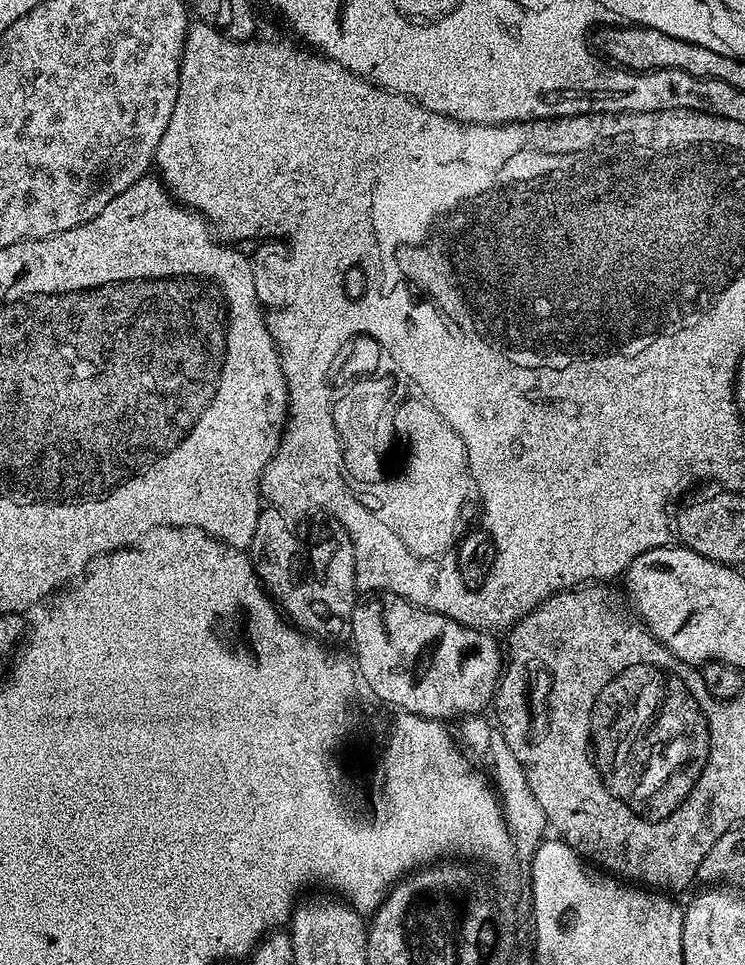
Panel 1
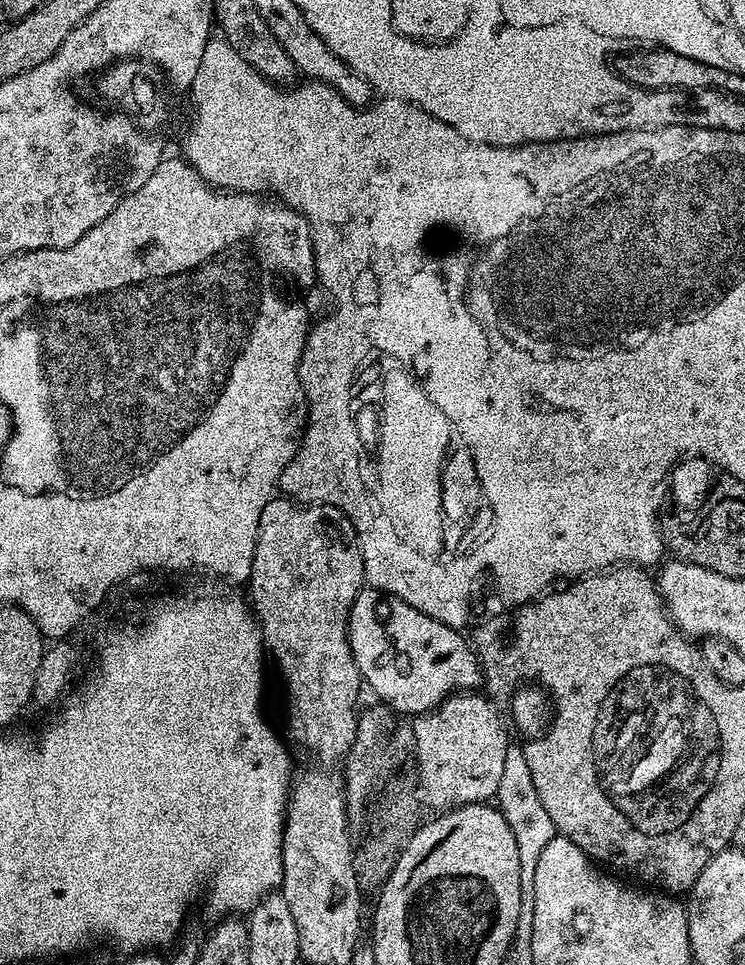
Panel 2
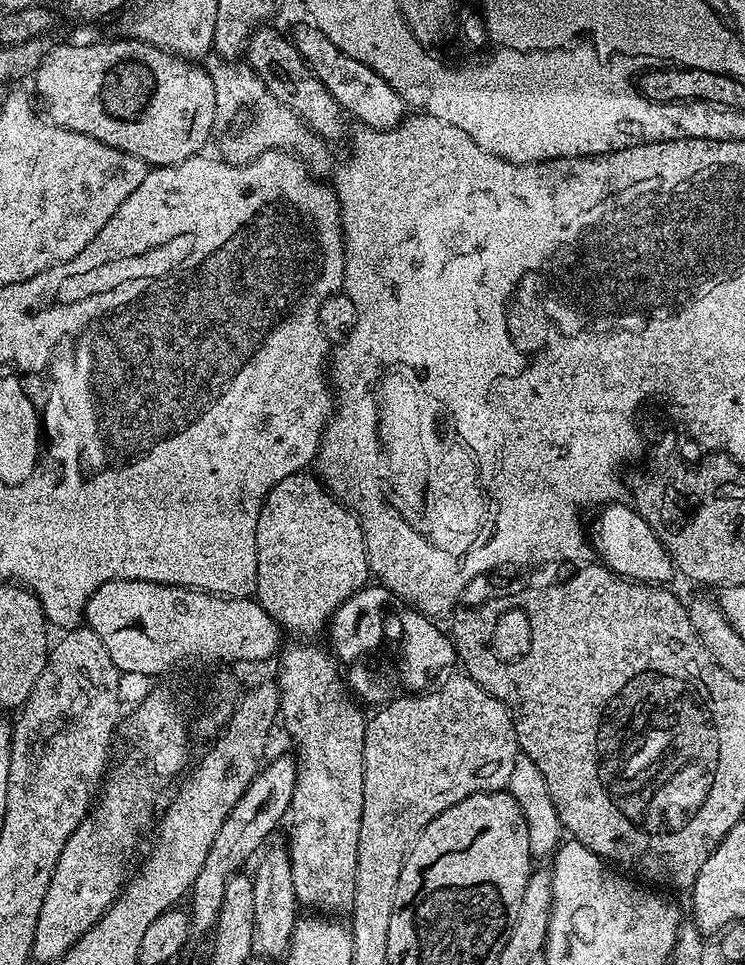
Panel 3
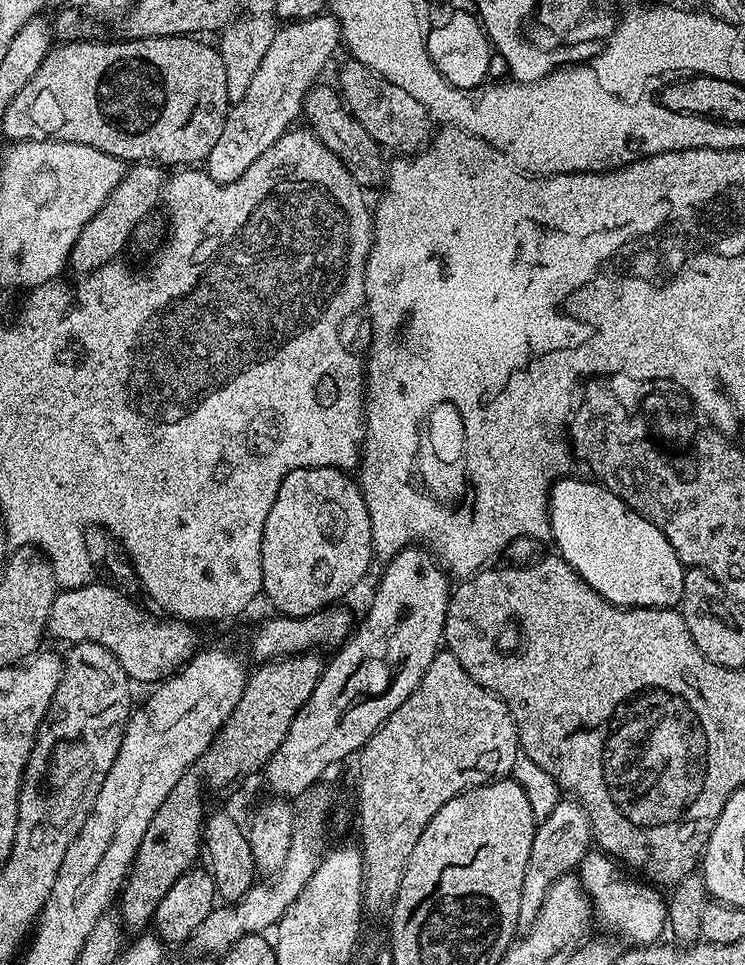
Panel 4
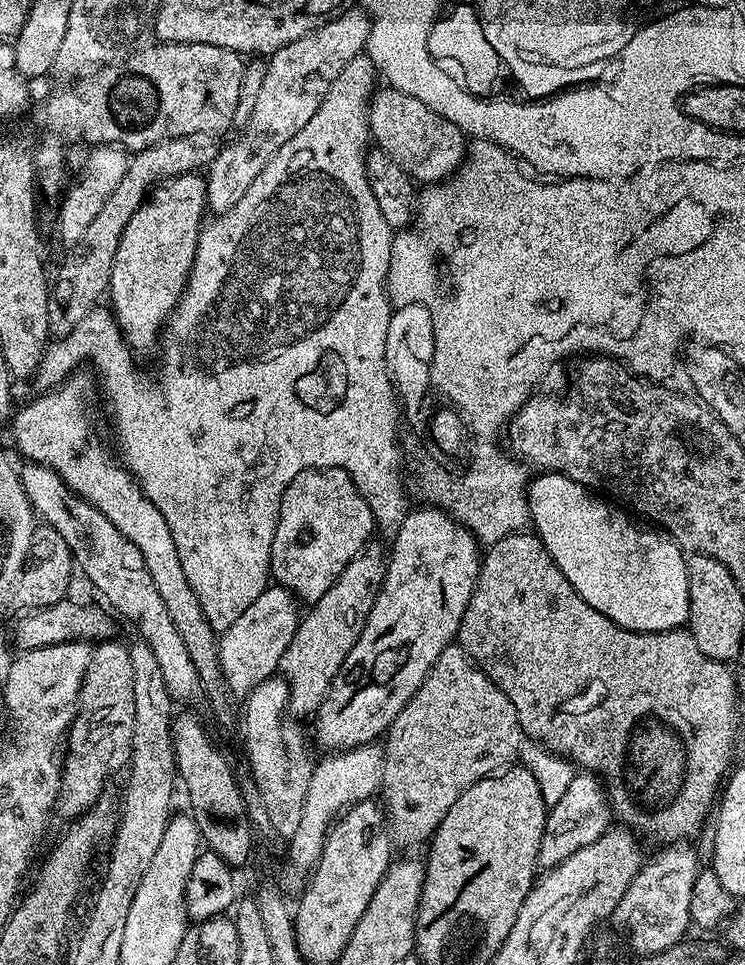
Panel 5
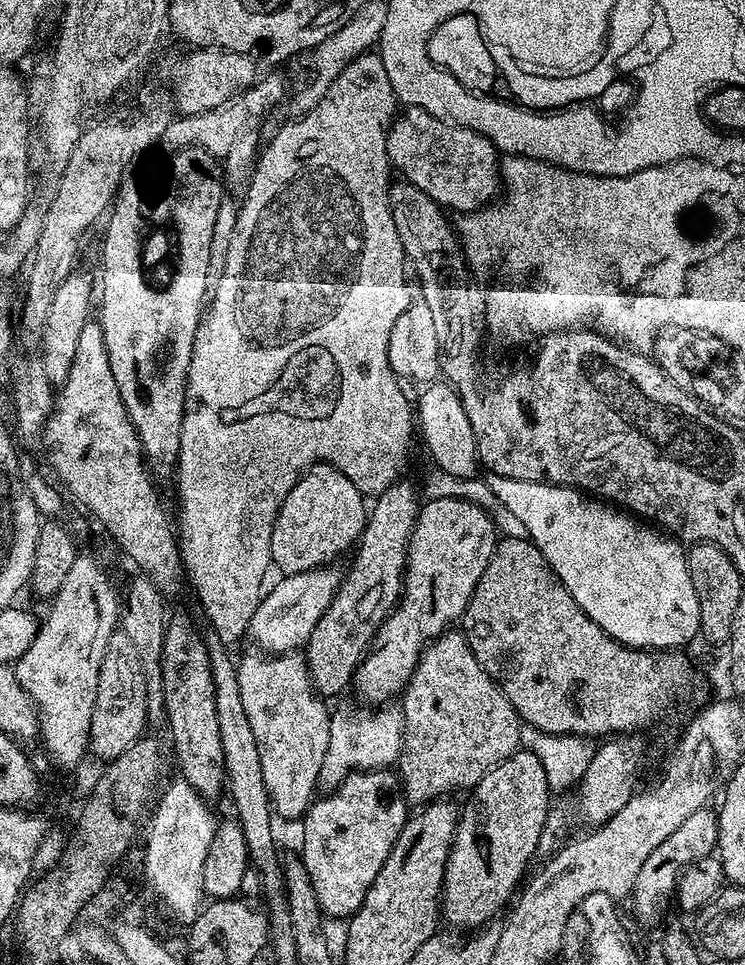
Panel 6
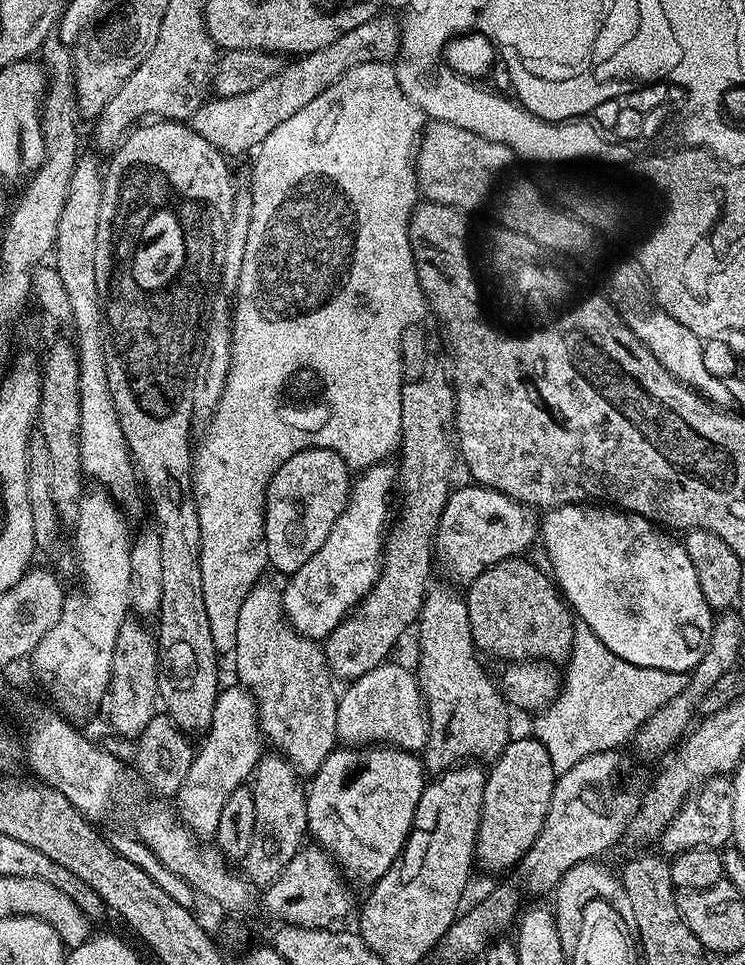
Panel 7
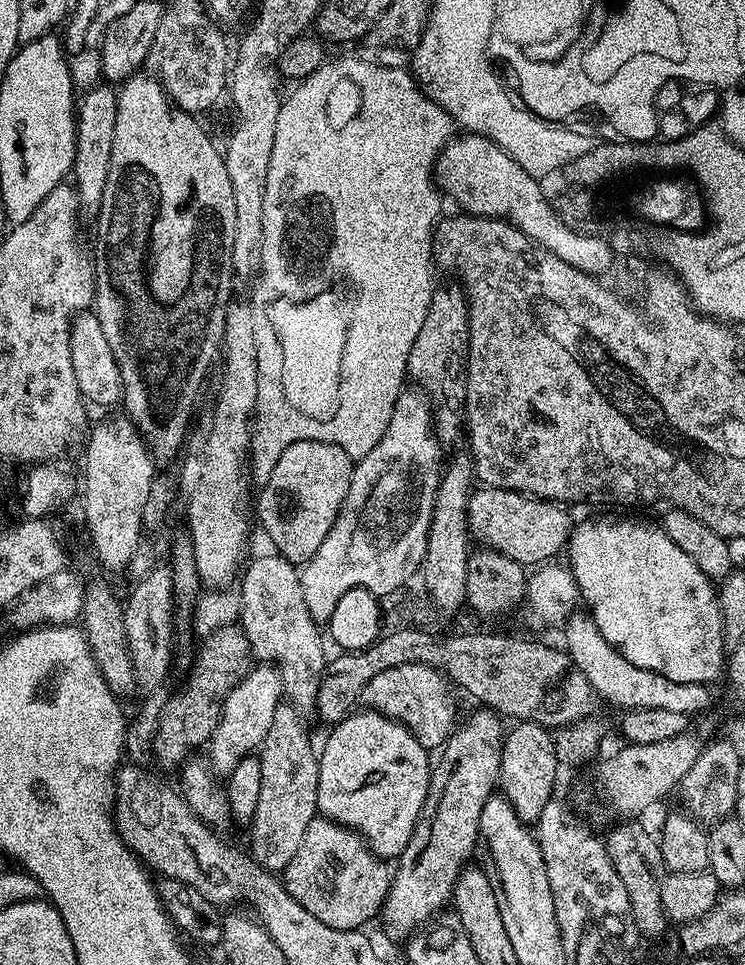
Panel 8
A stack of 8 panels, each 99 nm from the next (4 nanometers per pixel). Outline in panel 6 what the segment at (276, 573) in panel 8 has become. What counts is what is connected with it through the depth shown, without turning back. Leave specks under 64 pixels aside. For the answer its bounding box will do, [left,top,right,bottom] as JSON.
[236,654,330,821]

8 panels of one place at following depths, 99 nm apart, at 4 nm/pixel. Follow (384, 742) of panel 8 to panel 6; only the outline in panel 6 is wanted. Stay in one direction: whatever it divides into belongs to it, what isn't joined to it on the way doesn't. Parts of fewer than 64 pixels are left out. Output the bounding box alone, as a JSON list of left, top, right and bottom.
[302,770,410,918]

